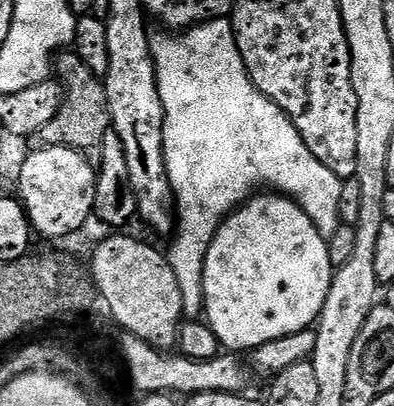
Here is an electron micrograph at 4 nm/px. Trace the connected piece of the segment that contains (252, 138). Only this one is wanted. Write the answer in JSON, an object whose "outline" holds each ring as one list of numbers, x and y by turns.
{"outline":[[227,18,201,22,182,32,159,32,151,38,157,88,163,105,163,151,171,190,175,194,176,224,170,239,171,267,181,284,183,312,195,320,204,313,203,273,209,248,224,218,238,210,256,192,274,192,291,199,313,220,317,232,329,239,341,225,339,208,344,179,338,178,309,148,279,106,268,100,251,82,239,55,235,33]]}

